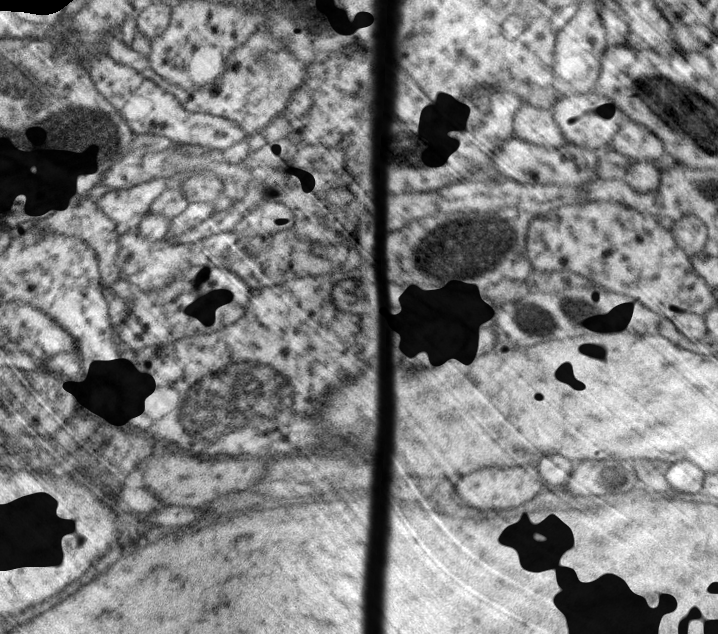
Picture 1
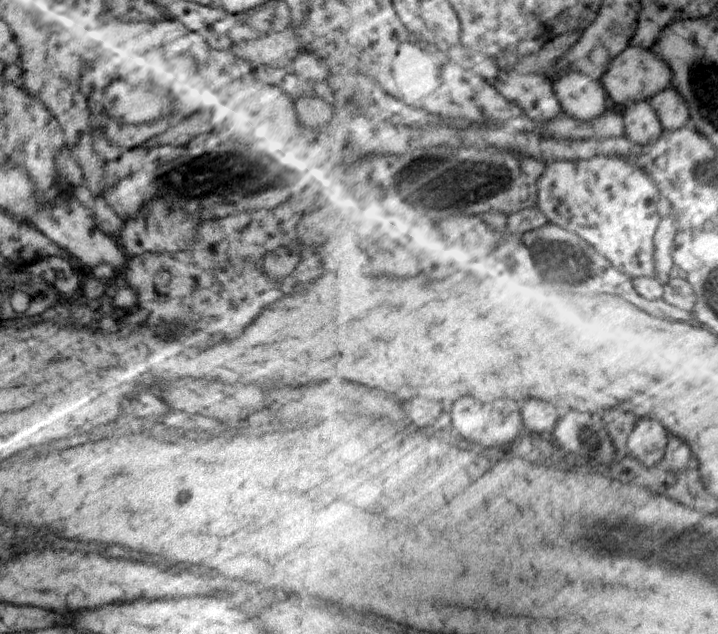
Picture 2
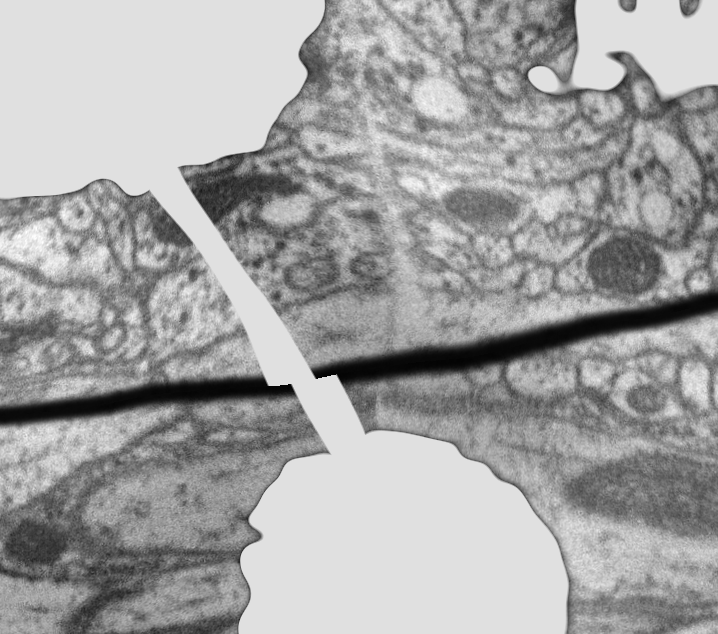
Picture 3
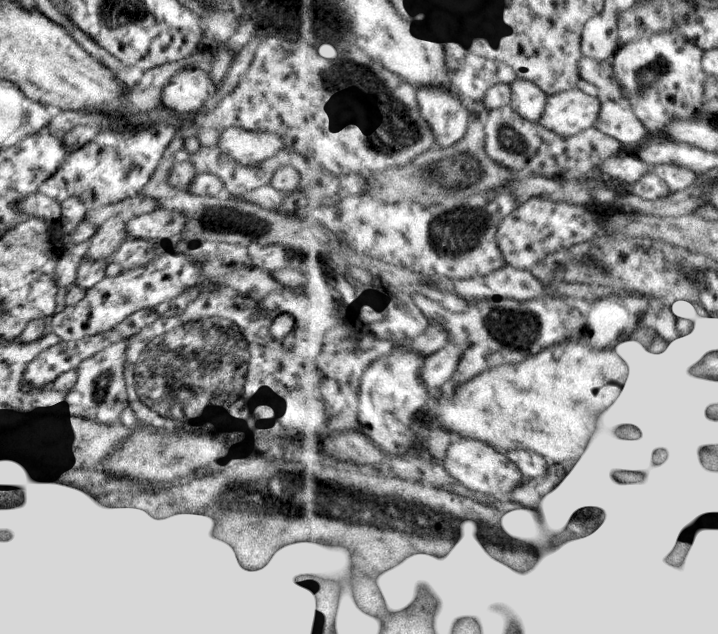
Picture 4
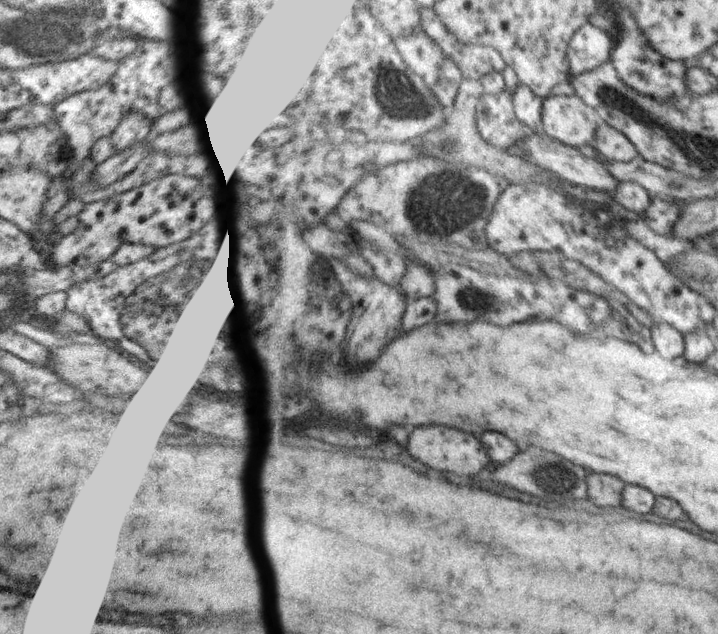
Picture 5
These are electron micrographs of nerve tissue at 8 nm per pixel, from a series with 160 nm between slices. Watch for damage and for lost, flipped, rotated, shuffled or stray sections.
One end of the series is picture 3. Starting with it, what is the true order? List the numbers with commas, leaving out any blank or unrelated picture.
3, 2, 1, 5, 4

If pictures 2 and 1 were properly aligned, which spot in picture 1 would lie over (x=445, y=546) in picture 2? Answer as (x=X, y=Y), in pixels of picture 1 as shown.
(x=459, y=606)

